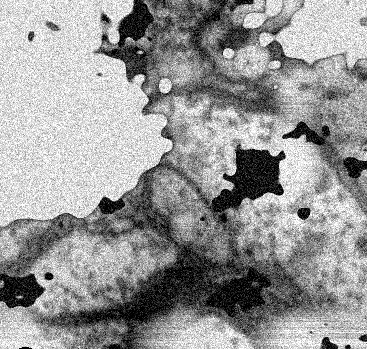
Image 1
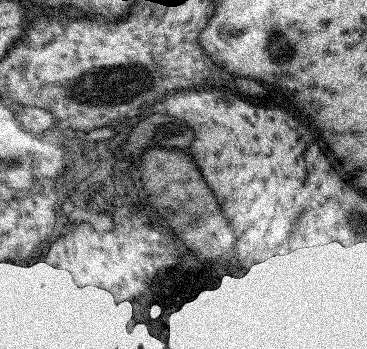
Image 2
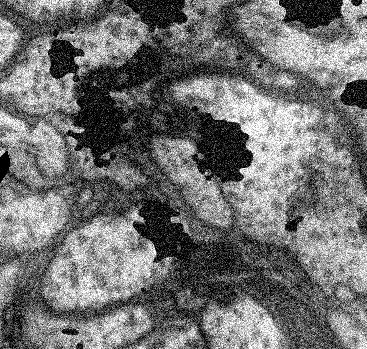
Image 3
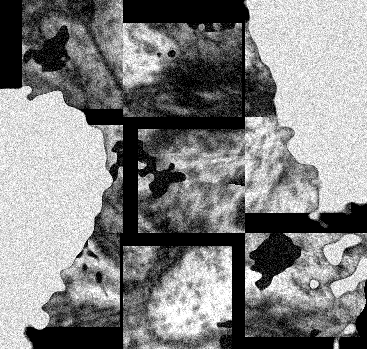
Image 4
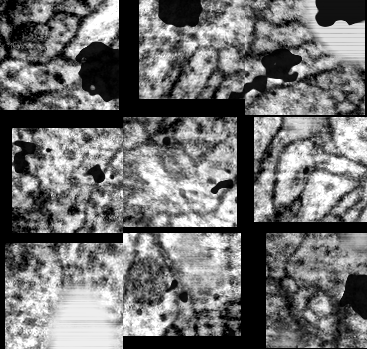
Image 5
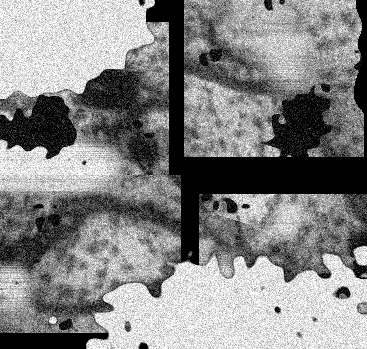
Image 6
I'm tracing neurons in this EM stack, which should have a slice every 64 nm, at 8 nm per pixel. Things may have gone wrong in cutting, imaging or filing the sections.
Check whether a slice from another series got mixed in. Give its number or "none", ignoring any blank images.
5

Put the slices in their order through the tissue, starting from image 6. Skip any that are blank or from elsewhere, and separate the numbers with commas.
6, 4, 3, 2, 1

